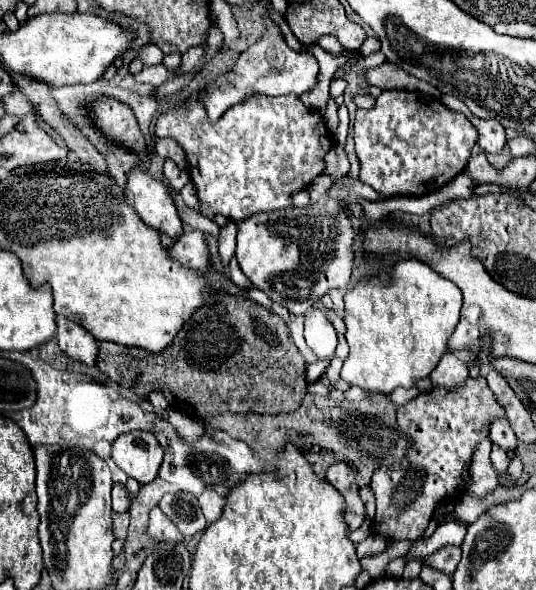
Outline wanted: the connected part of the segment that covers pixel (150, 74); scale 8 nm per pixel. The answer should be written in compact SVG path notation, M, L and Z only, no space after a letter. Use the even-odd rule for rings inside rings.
M159 64L159 66L143 66L141 72L133 74L133 78L137 82L147 82L147 84L153 84L153 86L161 86L171 76L173 74L169 70L163 70L163 64Z

